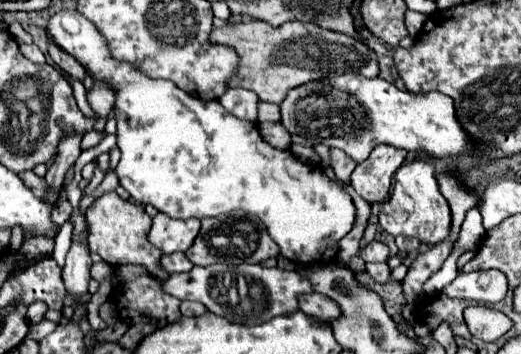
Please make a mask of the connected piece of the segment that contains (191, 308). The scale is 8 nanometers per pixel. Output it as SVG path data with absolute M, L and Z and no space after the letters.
M182 301L180 311L182 311L184 317L200 317L200 315L206 313L204 305L202 303L196 303L196 301Z

